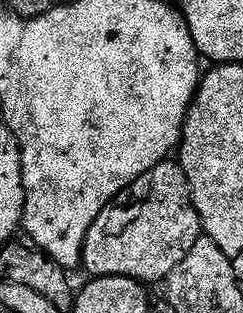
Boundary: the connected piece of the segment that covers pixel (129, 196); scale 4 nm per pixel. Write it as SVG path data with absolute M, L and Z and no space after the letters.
M168 159L145 171L145 175L141 175L129 188L122 189L109 204L94 214L91 224L85 229L82 268L88 269L92 278L131 277L144 283L162 282L171 274L173 267L177 267L177 263L181 263L181 259L193 251L202 236L203 224L191 201L185 171L178 160Z

